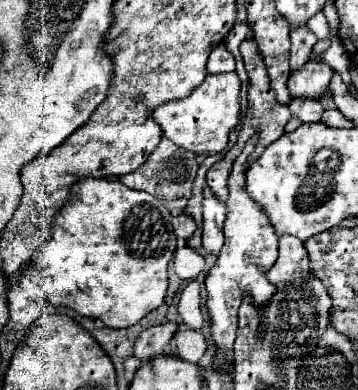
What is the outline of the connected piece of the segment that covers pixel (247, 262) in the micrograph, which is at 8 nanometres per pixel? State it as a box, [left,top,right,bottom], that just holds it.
[206,137,278,371]

